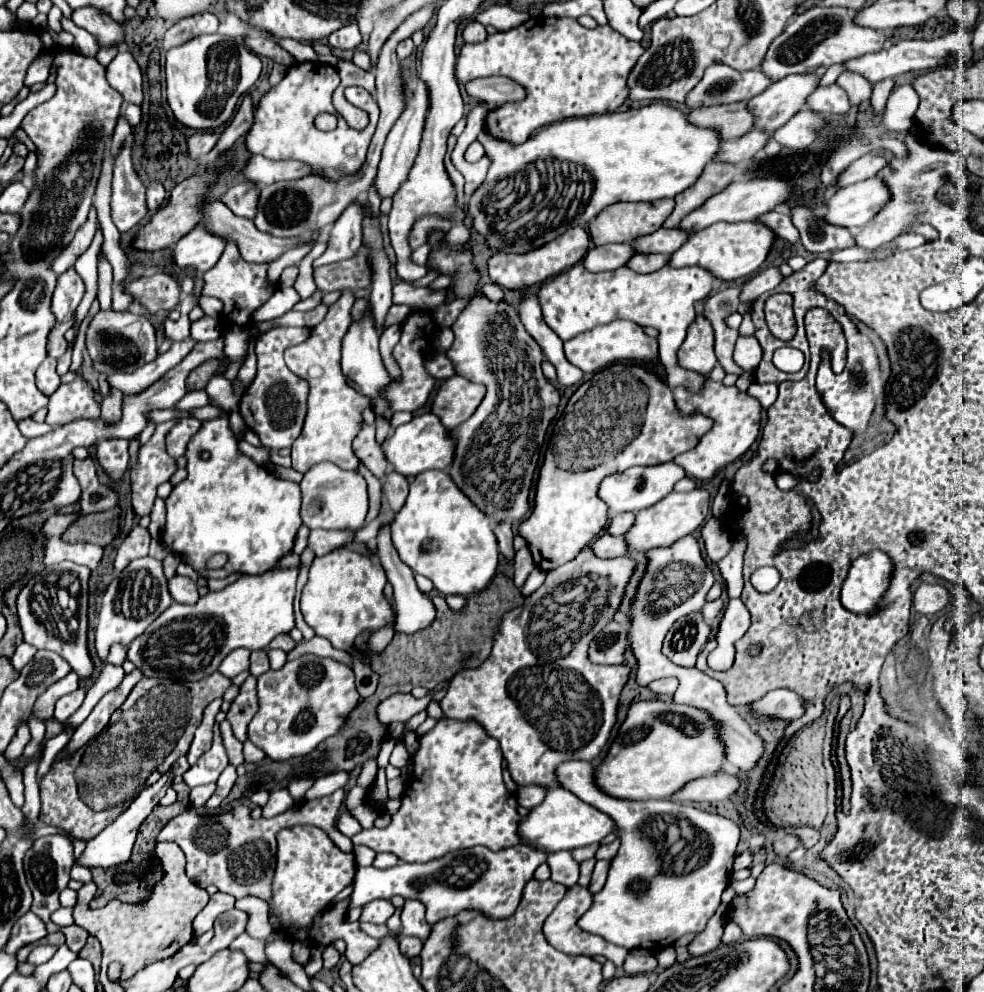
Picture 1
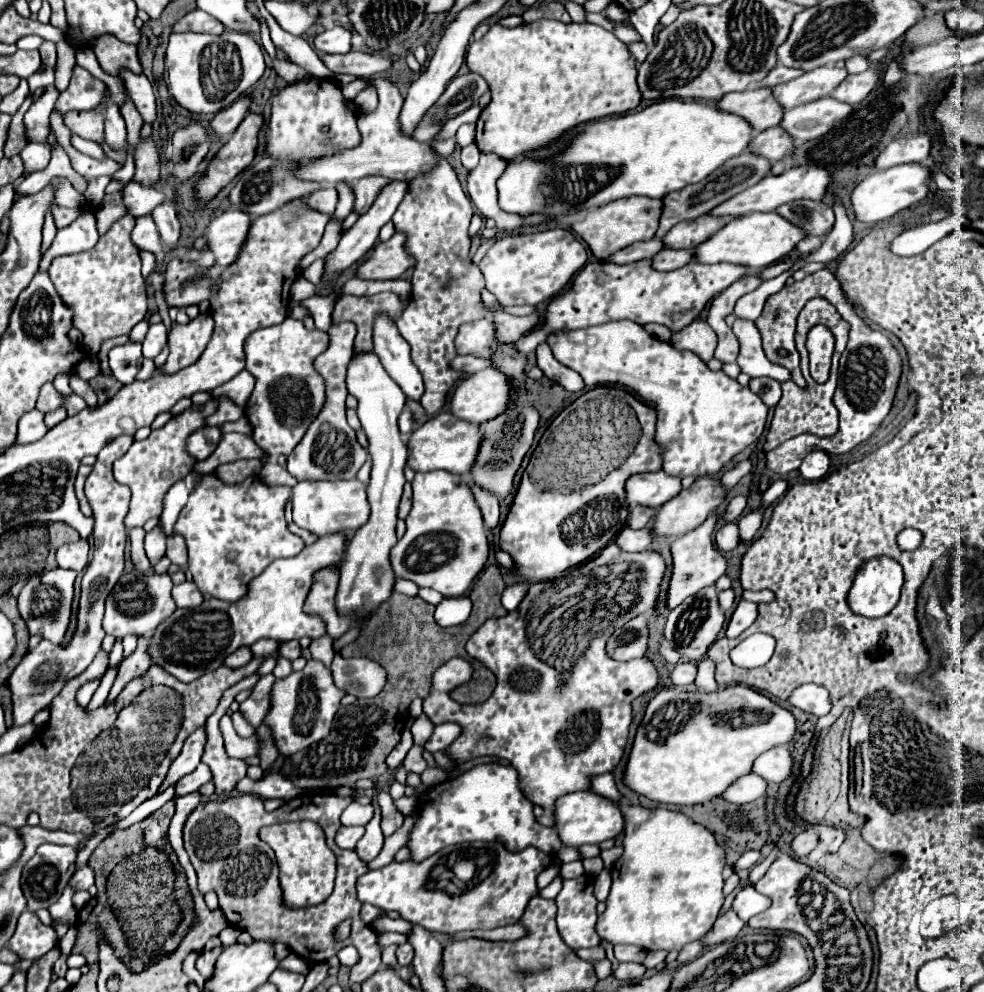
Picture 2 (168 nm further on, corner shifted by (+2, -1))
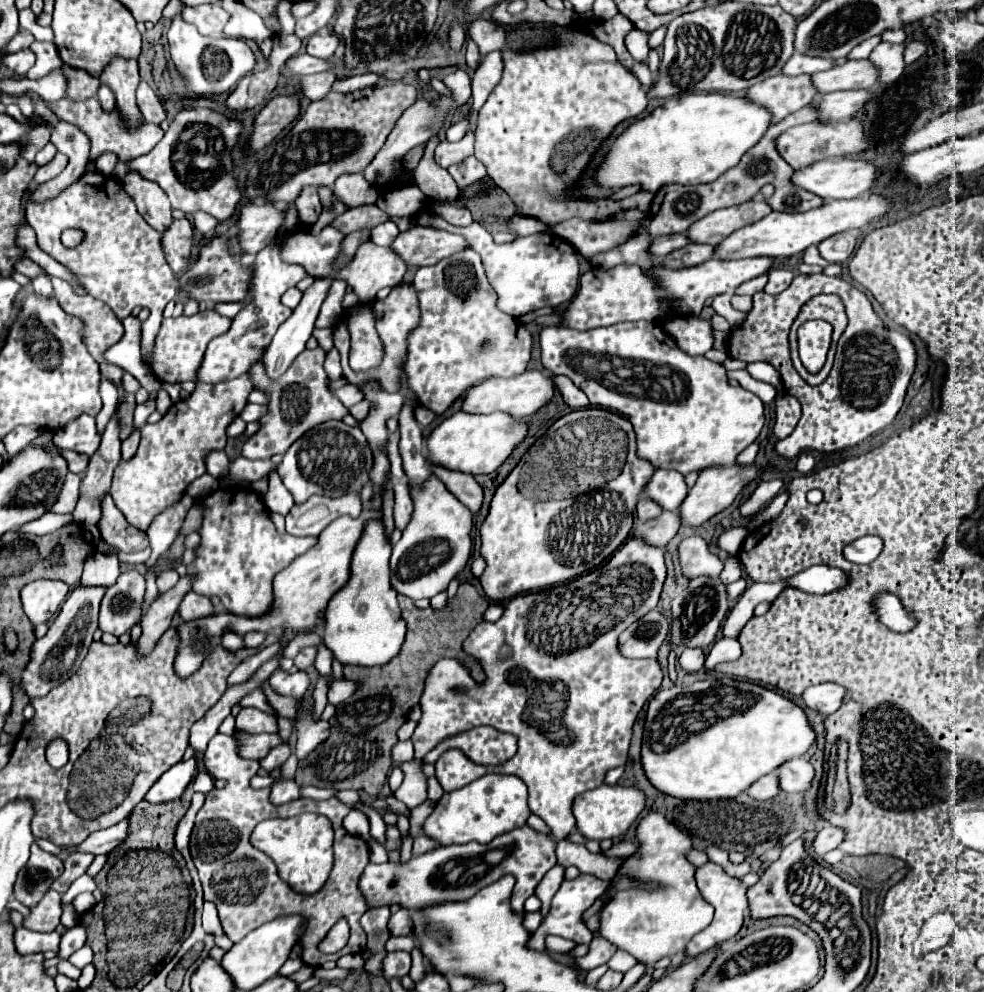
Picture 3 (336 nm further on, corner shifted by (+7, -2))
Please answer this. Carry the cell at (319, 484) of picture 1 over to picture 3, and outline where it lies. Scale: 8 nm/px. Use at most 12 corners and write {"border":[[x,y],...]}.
{"border":[[359,494],[311,496],[285,516],[285,528],[317,536],[339,516],[359,516]]}

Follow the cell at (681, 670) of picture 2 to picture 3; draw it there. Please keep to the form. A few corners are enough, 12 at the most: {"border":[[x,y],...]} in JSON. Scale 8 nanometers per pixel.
{"border":[[683,650],[679,666],[687,674],[699,672],[703,650]]}

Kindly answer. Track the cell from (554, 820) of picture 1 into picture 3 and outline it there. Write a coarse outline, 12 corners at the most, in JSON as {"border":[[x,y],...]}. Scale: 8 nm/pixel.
{"border":[[601,784],[573,800],[587,840],[623,836],[643,810],[637,788]]}

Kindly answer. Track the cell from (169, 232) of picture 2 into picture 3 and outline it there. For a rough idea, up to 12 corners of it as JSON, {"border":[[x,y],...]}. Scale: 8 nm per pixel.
{"border":[[173,220],[161,232],[167,264],[181,276],[191,260],[193,226]]}

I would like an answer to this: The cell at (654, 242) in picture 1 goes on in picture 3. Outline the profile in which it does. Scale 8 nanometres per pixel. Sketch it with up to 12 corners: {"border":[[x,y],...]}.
{"border":[[767,202],[715,210],[685,234],[695,244],[717,246],[733,230],[767,216]]}

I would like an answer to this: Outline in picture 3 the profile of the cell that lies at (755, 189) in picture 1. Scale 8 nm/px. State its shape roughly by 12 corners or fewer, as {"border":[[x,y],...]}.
{"border":[[819,160],[795,170],[791,184],[825,202],[863,194],[875,166]]}

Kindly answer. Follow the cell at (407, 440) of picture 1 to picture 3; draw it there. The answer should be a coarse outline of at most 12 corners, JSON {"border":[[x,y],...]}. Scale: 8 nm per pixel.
{"border":[[455,412],[427,438],[427,462],[491,474],[525,438],[509,414]]}

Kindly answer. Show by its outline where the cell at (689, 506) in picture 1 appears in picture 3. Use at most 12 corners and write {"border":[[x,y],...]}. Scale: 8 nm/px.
{"border":[[755,466],[699,472],[679,506],[681,524],[701,526],[757,478]]}

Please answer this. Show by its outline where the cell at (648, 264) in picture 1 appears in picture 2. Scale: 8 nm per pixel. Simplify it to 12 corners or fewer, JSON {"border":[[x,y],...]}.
{"border":[[664,249],[652,257],[652,267],[672,271],[692,261],[692,251]]}

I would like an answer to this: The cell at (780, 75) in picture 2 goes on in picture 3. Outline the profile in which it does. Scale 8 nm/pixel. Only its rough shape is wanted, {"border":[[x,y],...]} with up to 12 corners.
{"border":[[793,54],[783,66],[785,76],[813,74],[833,66],[833,60]]}

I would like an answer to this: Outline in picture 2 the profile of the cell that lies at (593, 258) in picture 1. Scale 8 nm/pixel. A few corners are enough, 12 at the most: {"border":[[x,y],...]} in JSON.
{"border":[[662,239],[634,243],[606,261],[624,265],[650,259],[664,249]]}

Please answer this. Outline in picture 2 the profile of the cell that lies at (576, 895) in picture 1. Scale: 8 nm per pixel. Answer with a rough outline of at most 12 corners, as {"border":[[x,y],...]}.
{"border":[[592,875],[562,881],[556,923],[570,949],[600,945]]}

